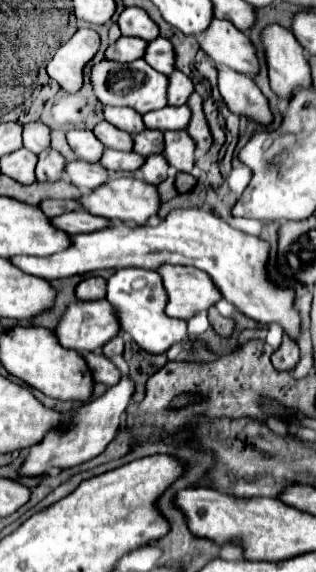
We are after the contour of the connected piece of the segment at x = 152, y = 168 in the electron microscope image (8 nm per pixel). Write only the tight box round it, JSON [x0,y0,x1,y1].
[138,154,168,184]

